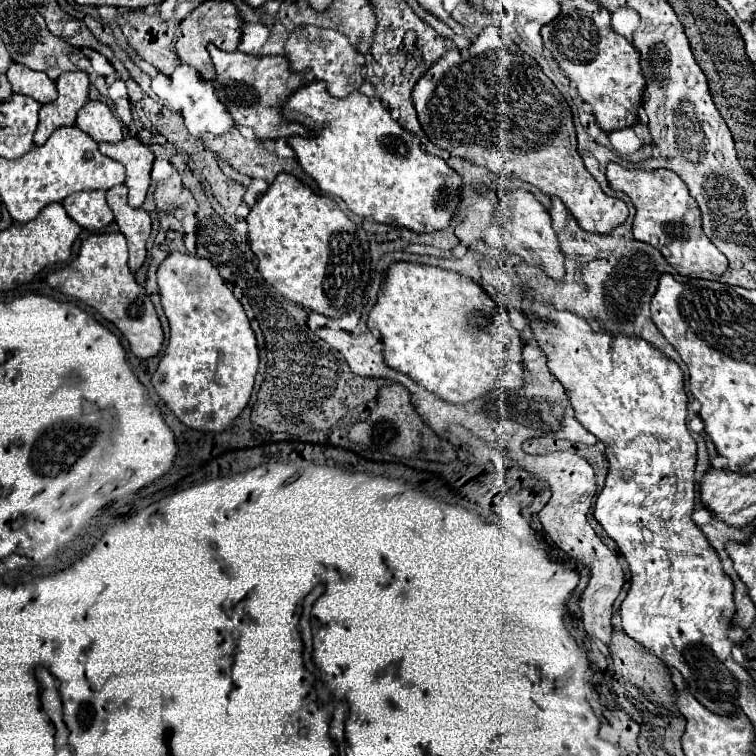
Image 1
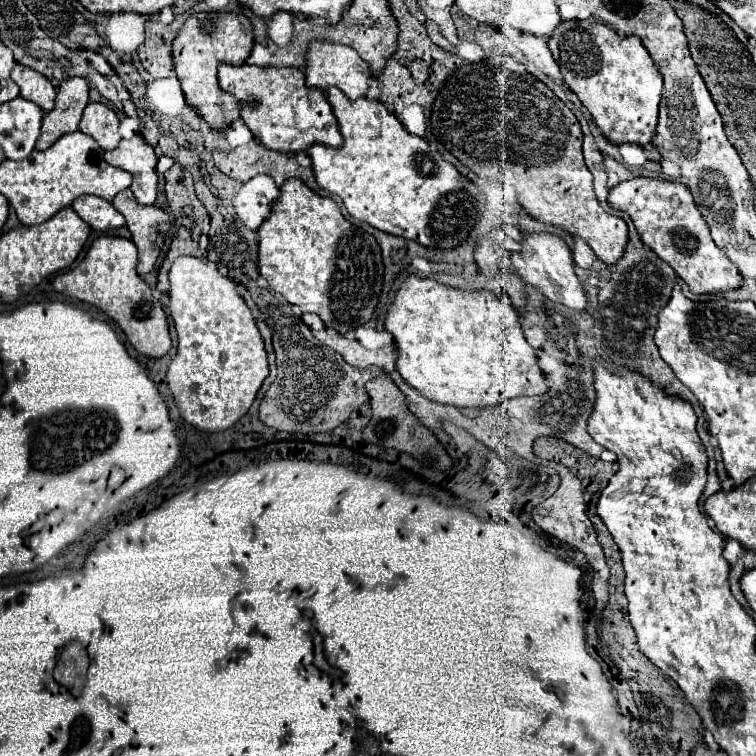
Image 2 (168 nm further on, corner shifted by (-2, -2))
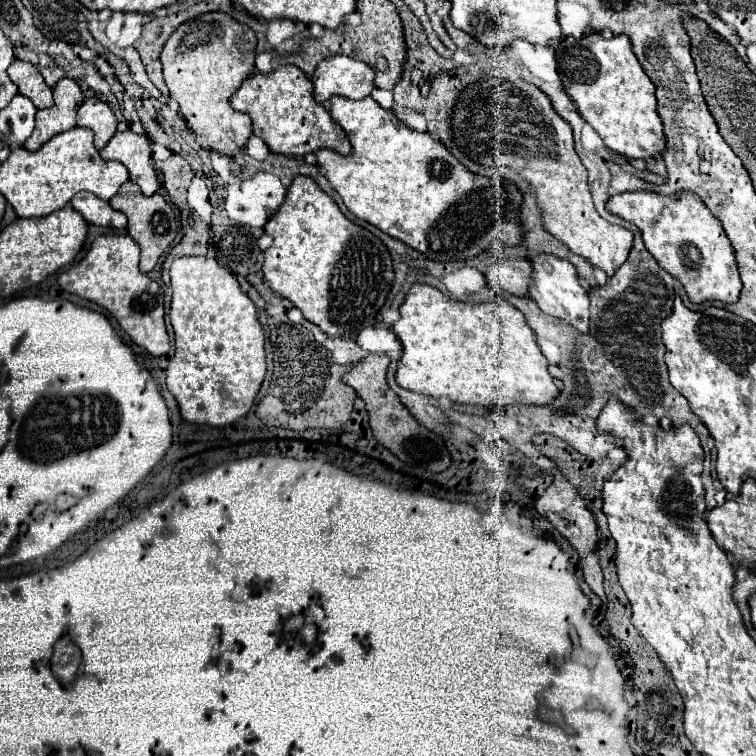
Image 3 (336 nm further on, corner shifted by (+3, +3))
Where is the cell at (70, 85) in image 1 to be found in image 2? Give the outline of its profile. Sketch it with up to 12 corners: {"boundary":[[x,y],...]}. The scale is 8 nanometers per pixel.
{"boundary":[[87,81],[59,85],[55,109],[45,113],[35,149],[79,129]]}

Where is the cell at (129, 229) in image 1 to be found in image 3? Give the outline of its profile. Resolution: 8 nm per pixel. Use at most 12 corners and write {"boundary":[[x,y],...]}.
{"boundary":[[124,182],[110,206],[150,272],[180,230],[178,210],[160,194]]}

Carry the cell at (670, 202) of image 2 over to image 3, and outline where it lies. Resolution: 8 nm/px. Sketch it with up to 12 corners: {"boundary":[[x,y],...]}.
{"boundary":[[680,190],[620,192],[606,210],[694,304],[738,300],[720,222]]}

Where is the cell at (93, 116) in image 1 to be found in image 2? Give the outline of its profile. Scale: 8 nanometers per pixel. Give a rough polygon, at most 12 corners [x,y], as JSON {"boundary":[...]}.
{"boundary":[[103,103],[81,117],[85,135],[105,151],[121,141],[119,117]]}

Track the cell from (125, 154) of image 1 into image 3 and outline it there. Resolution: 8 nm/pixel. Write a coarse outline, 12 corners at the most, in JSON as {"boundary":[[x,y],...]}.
{"boundary":[[132,130],[116,132],[100,150],[120,160],[144,196],[158,190],[150,142]]}

